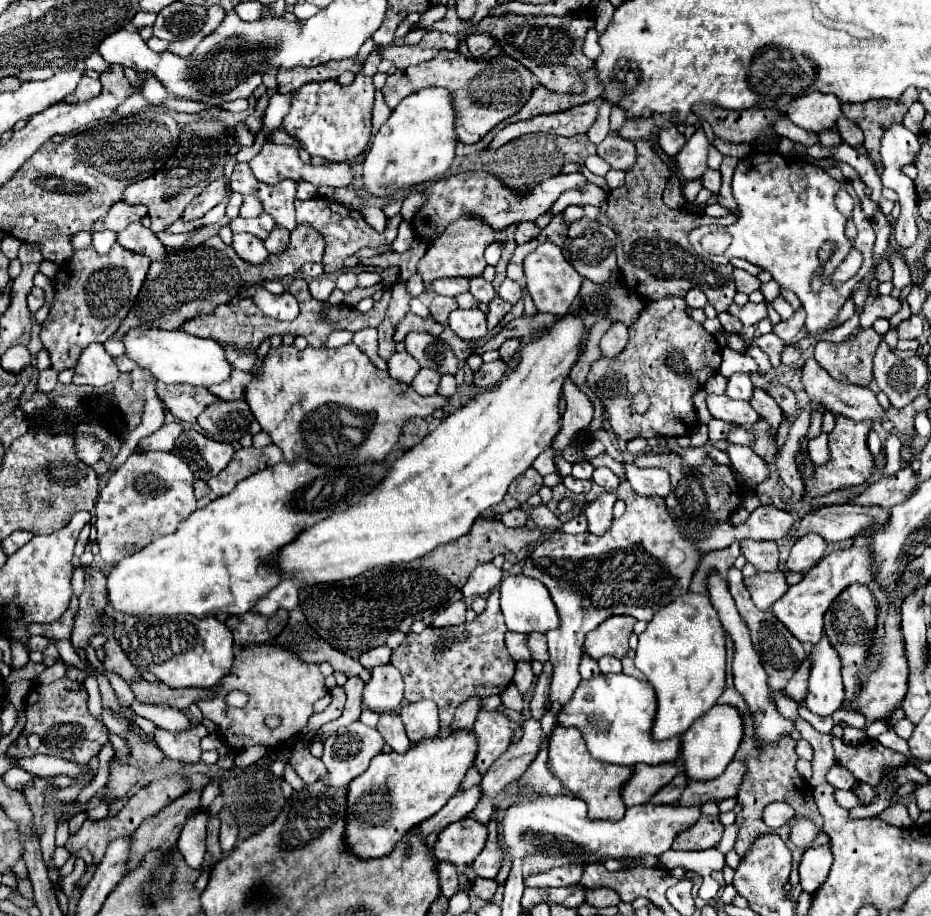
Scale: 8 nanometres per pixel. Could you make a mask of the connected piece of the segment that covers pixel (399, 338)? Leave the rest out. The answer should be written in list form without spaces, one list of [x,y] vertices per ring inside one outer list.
[[[406,314],[404,322],[398,324],[394,340],[396,342],[404,342],[408,332],[430,332],[432,336],[438,336],[444,330],[442,324],[438,324],[434,318],[420,318],[416,314]]]

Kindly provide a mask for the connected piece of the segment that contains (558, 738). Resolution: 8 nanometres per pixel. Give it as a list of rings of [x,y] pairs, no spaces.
[[[554,726],[550,734],[550,748],[548,748],[548,770],[562,782],[566,790],[570,790],[574,796],[582,798],[588,804],[588,818],[594,820],[620,820],[626,812],[626,806],[620,798],[620,788],[630,778],[632,766],[614,766],[614,764],[602,764],[594,758],[590,758],[582,736],[574,728]]]

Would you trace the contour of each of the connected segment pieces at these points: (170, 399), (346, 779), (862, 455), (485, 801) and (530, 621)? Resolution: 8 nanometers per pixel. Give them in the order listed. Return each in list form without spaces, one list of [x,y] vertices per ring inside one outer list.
[[[156,382],[156,394],[164,402],[166,410],[182,420],[182,422],[196,422],[198,414],[218,400],[210,390],[198,390],[186,384],[162,384]]]
[[[360,720],[352,722],[346,728],[338,728],[336,734],[324,742],[324,754],[322,754],[322,762],[328,768],[330,786],[334,786],[334,788],[348,786],[356,776],[360,776],[366,770],[370,760],[382,752],[382,746],[384,746],[384,740],[380,736],[380,732],[376,728],[362,724]]]
[[[836,416],[836,426],[828,434],[830,438],[830,462],[826,466],[816,466],[814,480],[806,480],[804,494],[808,496],[824,496],[838,488],[852,488],[868,484],[876,474],[874,458],[868,450],[868,432],[872,428],[872,422],[854,422],[844,416]]]
[[[526,720],[522,728],[524,728],[524,736],[518,742],[510,744],[510,748],[498,758],[498,762],[494,762],[494,766],[490,766],[490,770],[482,778],[482,782],[480,782],[482,796],[480,796],[476,808],[470,814],[466,814],[466,818],[472,818],[472,820],[488,826],[488,822],[492,820],[492,814],[494,814],[496,796],[502,792],[502,788],[506,788],[506,784],[520,778],[526,772],[526,768],[530,766],[530,762],[536,758],[540,740],[544,738],[544,732],[540,730],[540,722]]]
[[[508,574],[500,584],[500,594],[502,594],[500,606],[502,606],[502,614],[508,630],[520,632],[520,634],[532,634],[532,632],[546,634],[560,626],[558,610],[548,594],[548,588],[542,582],[534,578],[526,578],[522,574]]]

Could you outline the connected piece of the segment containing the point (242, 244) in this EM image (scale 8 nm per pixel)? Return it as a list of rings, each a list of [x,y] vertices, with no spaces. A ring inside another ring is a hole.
[[[234,234],[234,242],[232,242],[232,248],[236,250],[236,254],[250,262],[250,264],[260,264],[260,262],[266,262],[270,252],[264,248],[264,242],[254,238],[252,234]]]

